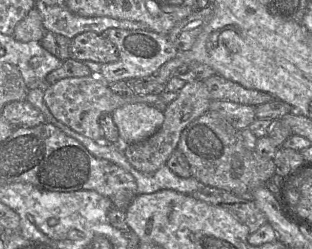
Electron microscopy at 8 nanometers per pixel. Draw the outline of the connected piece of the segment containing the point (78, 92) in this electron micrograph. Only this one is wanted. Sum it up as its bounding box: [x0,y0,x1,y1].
[44,72,167,142]

